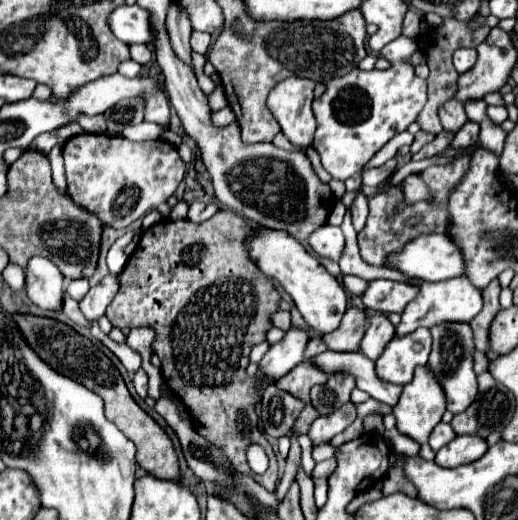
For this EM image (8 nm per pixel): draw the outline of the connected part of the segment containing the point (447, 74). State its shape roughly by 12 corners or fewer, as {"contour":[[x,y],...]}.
{"contour":[[443,18],[417,36],[431,68],[429,100],[417,116],[421,130],[443,130],[439,108],[457,92],[451,54],[477,48],[489,26]]}

